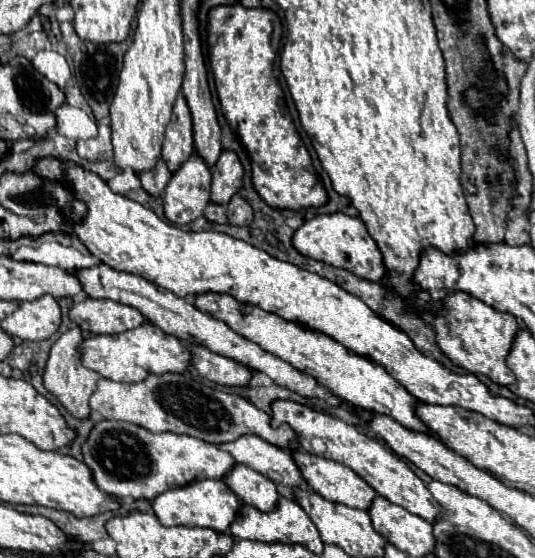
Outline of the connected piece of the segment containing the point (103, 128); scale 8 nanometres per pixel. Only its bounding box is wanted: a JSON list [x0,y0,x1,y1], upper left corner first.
[78,122,112,162]

